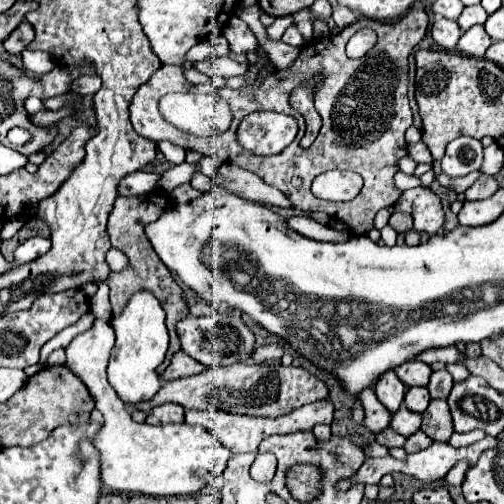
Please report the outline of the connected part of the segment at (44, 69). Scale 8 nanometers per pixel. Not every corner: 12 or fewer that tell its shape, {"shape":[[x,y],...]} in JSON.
{"shape":[[23,50],[25,72],[41,78],[55,68],[43,52]]}

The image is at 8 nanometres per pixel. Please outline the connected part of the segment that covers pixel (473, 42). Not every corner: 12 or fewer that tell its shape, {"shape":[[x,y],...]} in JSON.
{"shape":[[483,26],[461,34],[457,52],[483,58],[491,38]]}

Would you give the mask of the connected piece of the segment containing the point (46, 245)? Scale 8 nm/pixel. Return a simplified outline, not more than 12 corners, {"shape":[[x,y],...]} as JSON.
{"shape":[[27,238],[15,250],[17,264],[43,256],[51,248],[49,238]]}

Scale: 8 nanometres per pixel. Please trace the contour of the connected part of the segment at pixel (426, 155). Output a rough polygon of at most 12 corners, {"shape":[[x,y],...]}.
{"shape":[[423,142],[407,148],[415,162],[433,164],[431,152]]}

